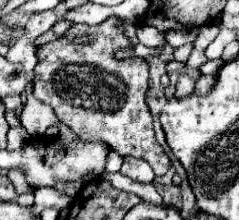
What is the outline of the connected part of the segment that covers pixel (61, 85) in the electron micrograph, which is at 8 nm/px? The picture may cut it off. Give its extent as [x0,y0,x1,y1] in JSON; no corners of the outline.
[33,18,171,176]

